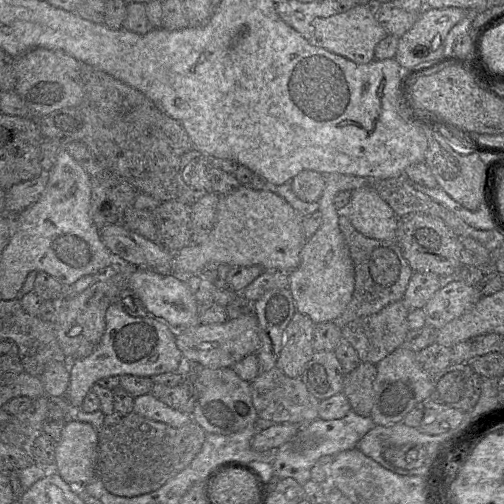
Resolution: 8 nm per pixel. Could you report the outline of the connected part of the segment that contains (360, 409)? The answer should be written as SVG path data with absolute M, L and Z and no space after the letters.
M361 361L354 370L344 376L342 393L347 397L351 409L360 416L368 417L371 414L376 375L376 364Z

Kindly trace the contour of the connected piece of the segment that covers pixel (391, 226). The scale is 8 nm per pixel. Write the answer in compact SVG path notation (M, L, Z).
M372 187L352 192L345 212L353 227L368 238L396 241L398 217Z

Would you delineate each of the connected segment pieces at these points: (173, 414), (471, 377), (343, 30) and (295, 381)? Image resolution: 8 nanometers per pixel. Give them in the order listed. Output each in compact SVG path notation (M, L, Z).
M151 393L134 398L133 412L150 420L179 427L191 420L191 414L175 410L158 400Z
M452 363L447 368L431 376L432 392L429 399L462 412L474 408L481 394L483 377L477 374L470 363Z
M364 2L345 12L327 18L316 18L312 24L313 36L308 40L311 45L324 48L356 64L367 64L374 60L376 45L388 35L376 19L375 6Z
M276 366L271 370L259 372L250 382L251 398L258 418L272 421L274 424L291 423L298 426L318 417L319 400L306 388L300 378L291 378Z

